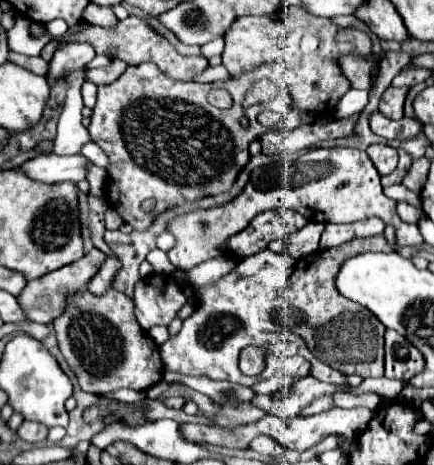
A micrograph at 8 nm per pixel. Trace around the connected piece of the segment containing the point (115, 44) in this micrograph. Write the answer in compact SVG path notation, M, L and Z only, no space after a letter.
M129 16L125 20L119 22L119 26L115 30L105 30L101 26L93 26L89 24L87 28L75 32L69 36L67 42L89 42L97 54L107 54L107 52L115 52L115 56L119 60L125 60L127 64L141 64L141 62L155 62L169 78L175 78L175 80L193 80L195 76L203 74L205 68L209 66L209 62L203 58L203 56L181 56L173 50L173 46L161 38L159 34L155 34L145 20L137 18L137 16Z

